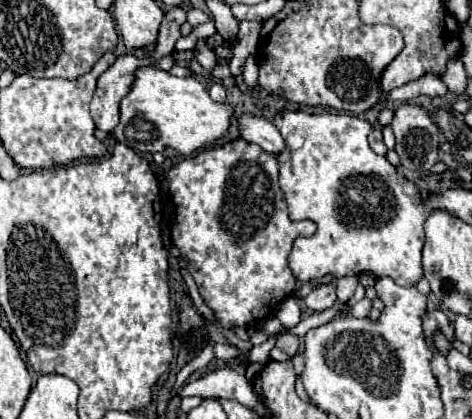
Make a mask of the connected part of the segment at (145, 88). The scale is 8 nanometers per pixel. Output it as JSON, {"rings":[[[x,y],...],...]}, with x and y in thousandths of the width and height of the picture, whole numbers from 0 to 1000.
{"rings":[[[292,160],[284,169],[284,198],[271,217],[271,227],[254,241],[254,294],[242,308],[242,327],[250,341],[284,356],[288,365],[347,365],[347,375],[398,375],[411,360],[428,351],[453,346],[458,332],[466,332],[483,303],[496,255],[483,246],[453,246],[432,212],[432,203],[411,184],[369,184],[356,169],[343,169],[335,160]]]}

